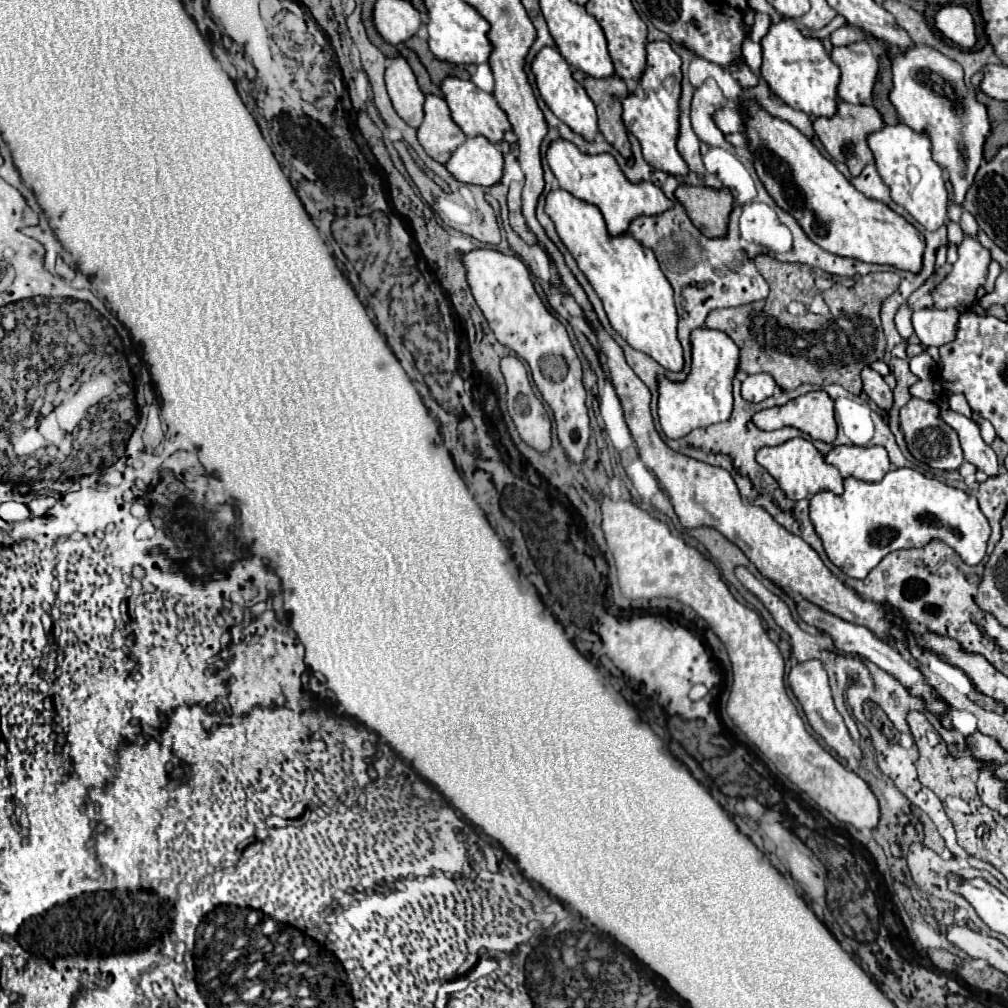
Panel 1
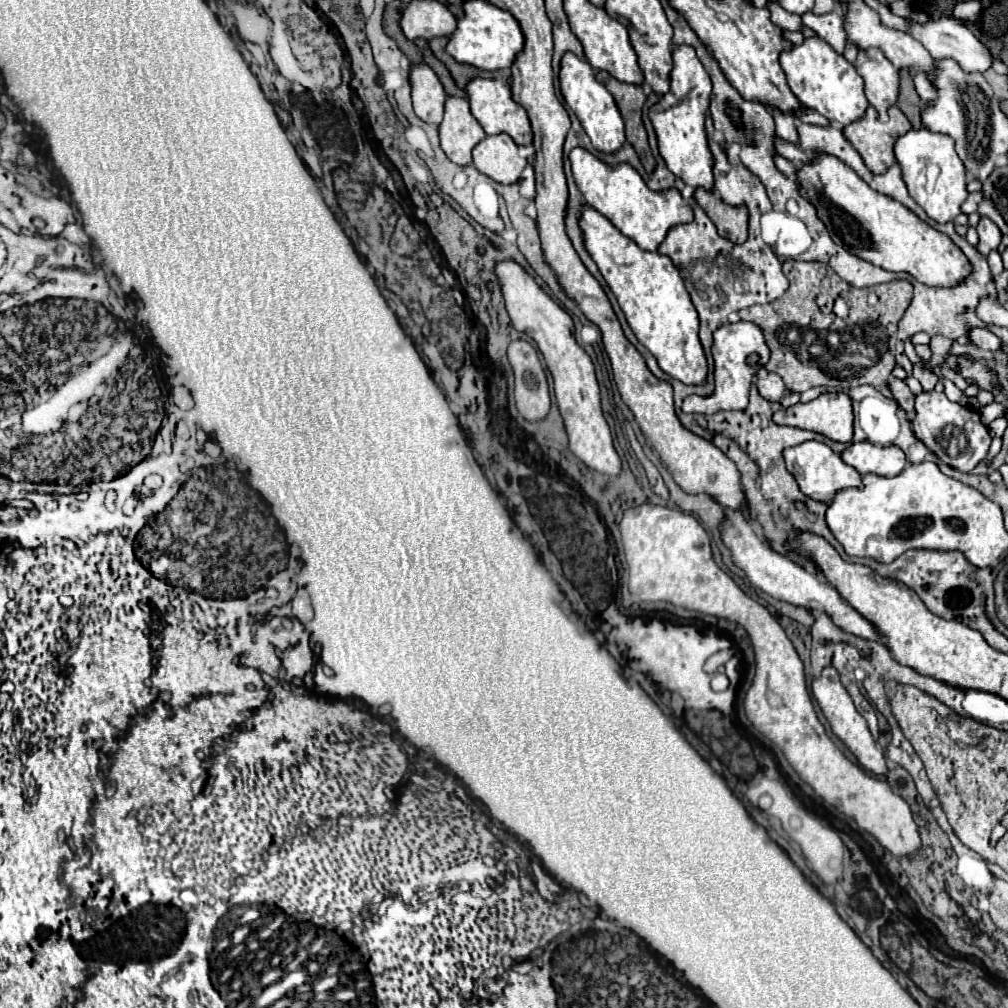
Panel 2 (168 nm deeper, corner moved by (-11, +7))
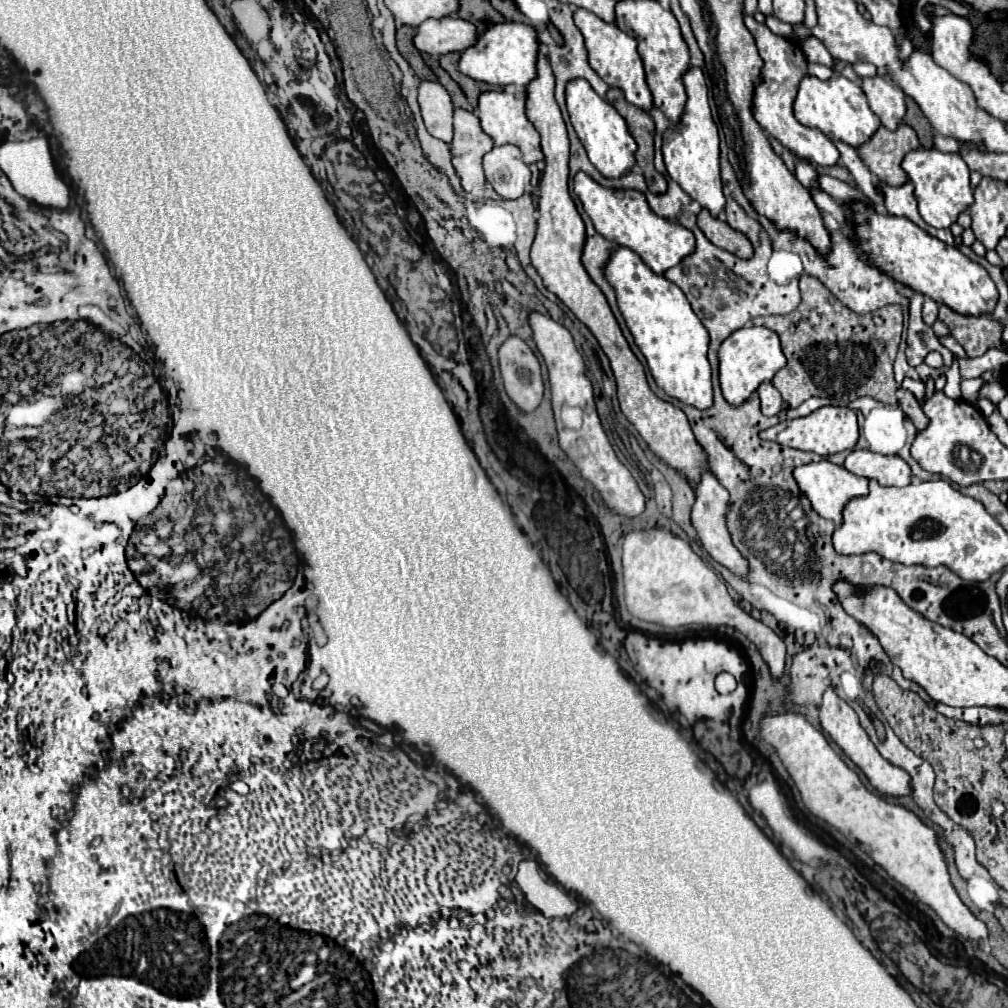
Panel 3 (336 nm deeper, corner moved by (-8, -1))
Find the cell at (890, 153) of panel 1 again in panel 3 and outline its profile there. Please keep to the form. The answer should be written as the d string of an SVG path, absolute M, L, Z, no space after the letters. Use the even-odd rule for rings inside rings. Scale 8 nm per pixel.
M920 148L906 154L902 168L916 188L920 216L934 228L950 228L956 222L958 214L974 204L970 186L970 168L960 158L960 154L944 154L936 148L932 150Z

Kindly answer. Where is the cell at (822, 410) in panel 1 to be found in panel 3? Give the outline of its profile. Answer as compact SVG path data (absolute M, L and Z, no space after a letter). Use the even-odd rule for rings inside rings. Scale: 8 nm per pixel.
M824 406L804 418L796 418L796 420L788 420L776 426L778 434L776 434L776 442L782 446L790 446L796 450L808 450L808 452L816 452L820 456L830 456L836 452L844 452L844 450L852 450L856 446L858 440L858 420L856 420L856 412L850 408L842 408L842 406Z

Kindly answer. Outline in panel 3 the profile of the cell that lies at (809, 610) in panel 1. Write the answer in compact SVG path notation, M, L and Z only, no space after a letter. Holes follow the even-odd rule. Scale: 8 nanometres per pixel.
M704 470L702 476L700 476L700 482L696 484L694 488L696 492L696 500L692 504L692 514L690 514L690 520L692 520L692 526L702 542L702 546L706 548L706 552L720 564L724 564L728 570L732 570L734 574L738 574L740 578L746 578L748 574L748 562L742 558L742 554L732 546L732 538L726 530L726 520L724 520L724 514L728 512L728 490L724 490L724 486L720 486L718 478Z

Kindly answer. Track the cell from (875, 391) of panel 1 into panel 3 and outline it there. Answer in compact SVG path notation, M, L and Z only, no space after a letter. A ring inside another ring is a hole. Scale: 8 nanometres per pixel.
M908 390L900 392L900 406L902 406L904 414L914 422L914 426L918 430L924 430L930 424L928 416L922 412L922 406L920 406L920 402L916 400L916 396L912 392L908 392Z

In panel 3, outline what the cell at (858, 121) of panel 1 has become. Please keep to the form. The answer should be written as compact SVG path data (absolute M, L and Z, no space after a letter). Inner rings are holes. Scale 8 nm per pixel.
M900 124L896 132L880 126L872 140L858 148L858 154L868 170L876 174L882 184L902 186L908 182L908 176L900 164L908 152L918 148L920 142L916 132L908 124Z

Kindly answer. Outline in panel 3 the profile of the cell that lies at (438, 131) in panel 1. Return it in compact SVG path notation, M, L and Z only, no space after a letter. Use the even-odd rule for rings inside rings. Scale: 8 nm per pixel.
M458 108L454 114L454 140L452 162L462 178L462 186L466 192L472 190L474 184L484 184L484 168L482 156L494 148L494 140L482 130L480 118L468 110Z

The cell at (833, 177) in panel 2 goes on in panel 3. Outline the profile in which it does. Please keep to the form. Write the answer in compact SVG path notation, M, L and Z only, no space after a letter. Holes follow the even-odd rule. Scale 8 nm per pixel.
M862 202L850 204L852 212L850 218L854 222L856 238L862 240L858 246L862 260L870 266L876 266L892 280L910 286L912 290L922 292L924 296L932 298L938 304L948 306L950 310L964 314L964 316L982 316L992 314L998 302L998 290L988 276L988 272L966 258L958 248L940 242L938 238L930 236L914 222L896 216L884 216Z

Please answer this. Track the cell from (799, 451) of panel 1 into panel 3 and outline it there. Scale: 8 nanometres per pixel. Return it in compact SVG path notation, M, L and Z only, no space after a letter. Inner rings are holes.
M822 460L822 462L812 462L806 466L800 466L794 470L794 478L800 486L800 490L806 494L806 498L812 502L812 508L826 520L834 520L836 526L840 526L842 520L842 510L844 506L856 498L856 496L866 496L868 494L868 478L864 476L856 476L852 472L848 472L844 466L836 466L830 460Z

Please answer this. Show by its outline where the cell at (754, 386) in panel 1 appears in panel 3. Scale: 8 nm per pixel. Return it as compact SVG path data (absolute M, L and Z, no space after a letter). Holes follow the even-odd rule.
M764 382L758 386L758 396L762 402L762 414L764 416L776 416L782 410L782 396L780 392L774 388L772 382Z

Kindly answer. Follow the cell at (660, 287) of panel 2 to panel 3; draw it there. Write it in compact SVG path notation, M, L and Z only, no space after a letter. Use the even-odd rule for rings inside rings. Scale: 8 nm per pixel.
M616 248L606 264L606 278L614 286L620 312L630 328L634 342L646 356L648 368L658 384L670 398L682 404L706 410L712 406L712 382L708 364L710 336L700 318L690 308L684 292L668 282L664 276L652 272L642 258L628 250Z

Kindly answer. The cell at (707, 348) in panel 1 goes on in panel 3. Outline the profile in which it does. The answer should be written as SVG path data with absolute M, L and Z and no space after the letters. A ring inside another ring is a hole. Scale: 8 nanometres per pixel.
M750 326L736 330L730 338L726 338L718 352L720 358L720 384L724 398L738 406L750 398L750 394L764 382L772 380L774 374L786 366L786 356L782 352L782 344L776 332L764 326Z

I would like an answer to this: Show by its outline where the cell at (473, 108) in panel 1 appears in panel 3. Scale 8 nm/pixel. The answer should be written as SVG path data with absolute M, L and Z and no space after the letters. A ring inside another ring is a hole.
M520 90L520 92L514 92L514 94L484 92L480 96L478 112L480 112L482 130L496 142L496 146L504 146L504 144L518 146L526 164L534 164L534 162L544 160L542 148L540 148L540 134L536 132L534 124L526 116L526 90Z

